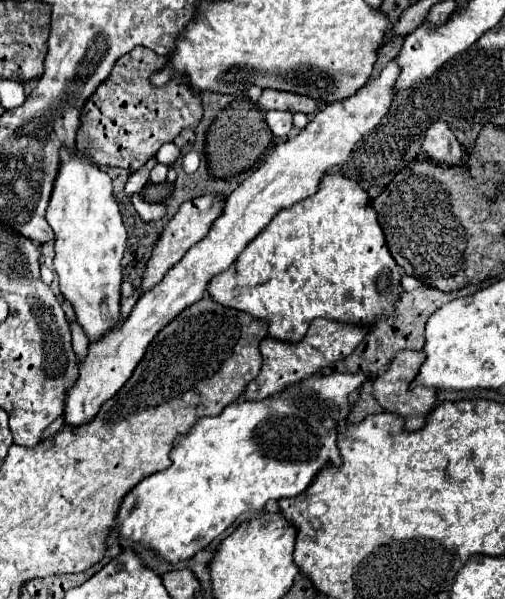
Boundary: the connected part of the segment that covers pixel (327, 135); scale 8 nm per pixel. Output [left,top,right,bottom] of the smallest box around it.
[63,61,399,425]

